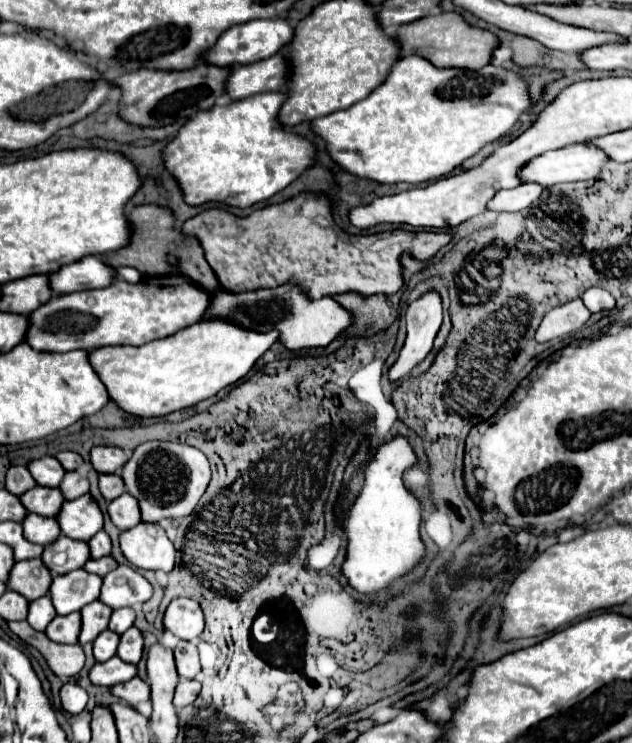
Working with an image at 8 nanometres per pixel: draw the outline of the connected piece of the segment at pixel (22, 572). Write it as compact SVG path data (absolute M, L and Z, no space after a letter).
M27 559L27 561L17 561L11 577L9 577L9 587L13 587L13 591L25 595L29 601L39 599L43 595L49 593L53 575L51 571L45 567L45 563L41 563L41 559Z

